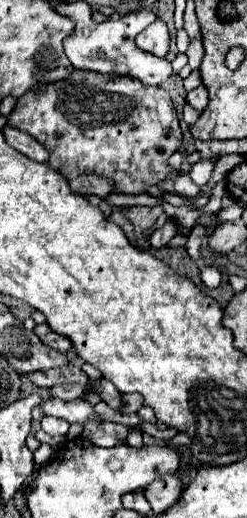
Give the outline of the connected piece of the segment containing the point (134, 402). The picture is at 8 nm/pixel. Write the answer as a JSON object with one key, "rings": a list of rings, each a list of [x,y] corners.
{"rings":[[[122,394],[122,402],[128,406],[122,406],[122,410],[118,410],[120,414],[132,414],[138,412],[142,406],[142,396],[140,394]]]}

